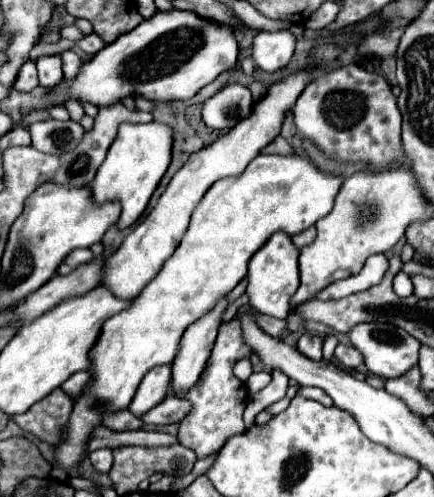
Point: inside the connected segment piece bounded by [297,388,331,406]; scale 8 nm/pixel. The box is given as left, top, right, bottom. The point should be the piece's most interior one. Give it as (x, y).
(317, 394)

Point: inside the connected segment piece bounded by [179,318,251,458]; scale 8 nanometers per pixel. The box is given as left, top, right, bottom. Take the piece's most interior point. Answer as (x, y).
(219, 399)

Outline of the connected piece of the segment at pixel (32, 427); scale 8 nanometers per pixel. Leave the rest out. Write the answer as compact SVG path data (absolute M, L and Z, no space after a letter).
M57 388L49 396L33 404L25 414L15 416L13 420L23 430L37 436L41 442L57 444L71 408L73 408L73 398L65 394L61 388Z

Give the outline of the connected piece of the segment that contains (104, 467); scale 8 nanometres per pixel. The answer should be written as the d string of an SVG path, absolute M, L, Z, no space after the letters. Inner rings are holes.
M103 448L103 450L95 450L89 454L89 460L93 464L93 468L101 474L107 474L111 470L111 464L113 464L113 456L111 456L111 450L109 448Z

